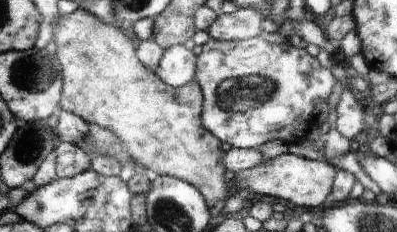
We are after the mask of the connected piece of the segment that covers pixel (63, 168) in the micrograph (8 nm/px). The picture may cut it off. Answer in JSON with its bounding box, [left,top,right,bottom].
[56,141,93,178]

